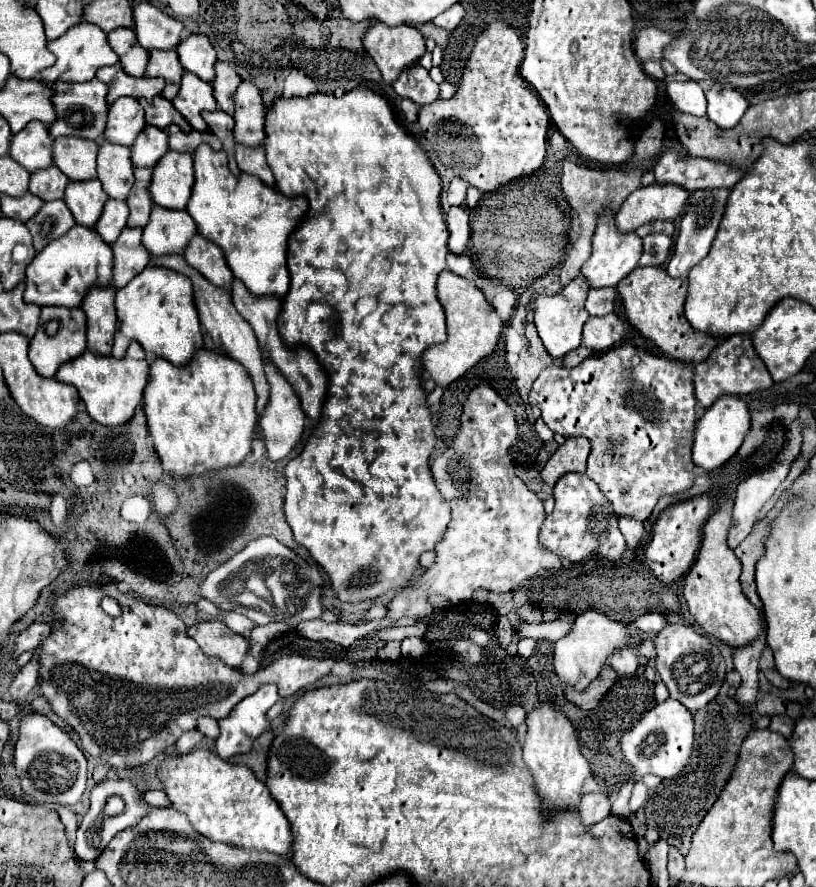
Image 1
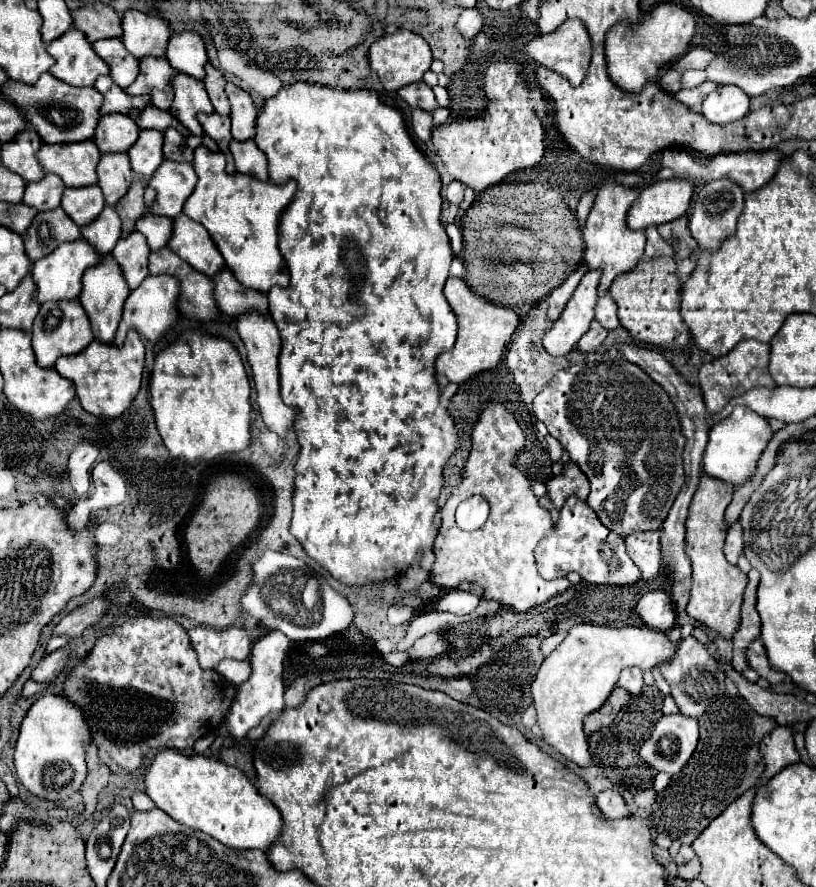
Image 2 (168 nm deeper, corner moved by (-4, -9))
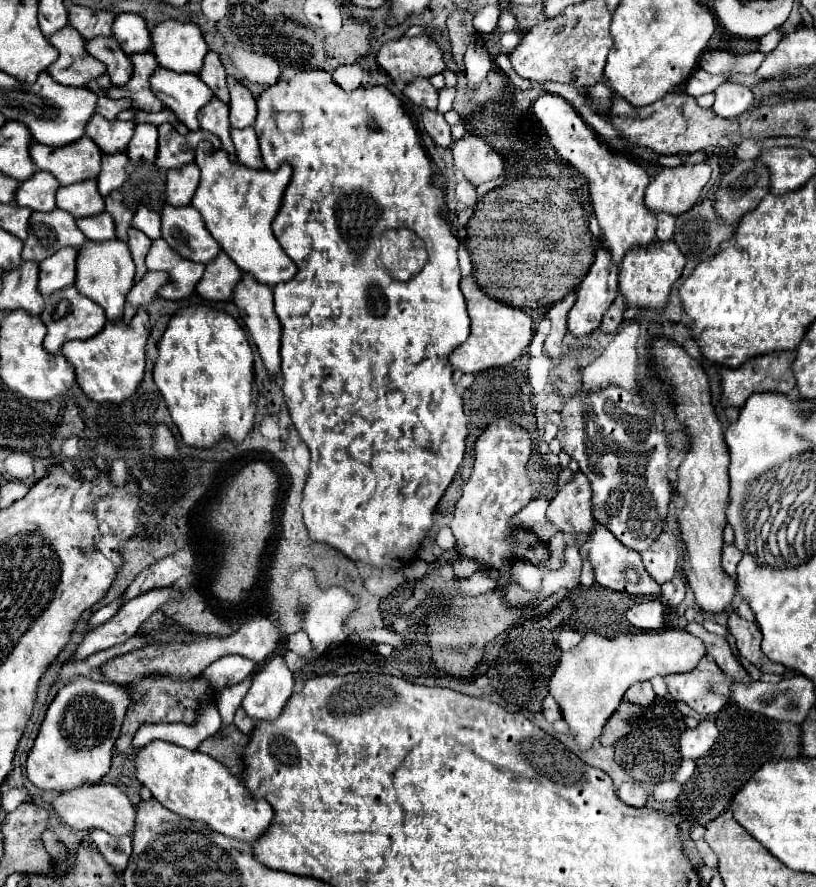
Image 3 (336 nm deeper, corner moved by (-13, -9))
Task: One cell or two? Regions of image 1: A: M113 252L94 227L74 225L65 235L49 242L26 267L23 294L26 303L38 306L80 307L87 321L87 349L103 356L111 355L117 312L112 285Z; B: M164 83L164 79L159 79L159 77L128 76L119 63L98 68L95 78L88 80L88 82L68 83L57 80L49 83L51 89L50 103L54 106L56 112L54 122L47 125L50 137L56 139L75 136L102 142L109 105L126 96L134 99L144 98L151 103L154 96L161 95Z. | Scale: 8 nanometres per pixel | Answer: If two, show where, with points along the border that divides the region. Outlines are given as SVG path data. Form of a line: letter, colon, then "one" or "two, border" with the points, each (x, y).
A: two, border (110, 283), (93, 286), (83, 296), (80, 306)
B: two, border (95, 78), (97, 77), (106, 86), (105, 101), (108, 105)

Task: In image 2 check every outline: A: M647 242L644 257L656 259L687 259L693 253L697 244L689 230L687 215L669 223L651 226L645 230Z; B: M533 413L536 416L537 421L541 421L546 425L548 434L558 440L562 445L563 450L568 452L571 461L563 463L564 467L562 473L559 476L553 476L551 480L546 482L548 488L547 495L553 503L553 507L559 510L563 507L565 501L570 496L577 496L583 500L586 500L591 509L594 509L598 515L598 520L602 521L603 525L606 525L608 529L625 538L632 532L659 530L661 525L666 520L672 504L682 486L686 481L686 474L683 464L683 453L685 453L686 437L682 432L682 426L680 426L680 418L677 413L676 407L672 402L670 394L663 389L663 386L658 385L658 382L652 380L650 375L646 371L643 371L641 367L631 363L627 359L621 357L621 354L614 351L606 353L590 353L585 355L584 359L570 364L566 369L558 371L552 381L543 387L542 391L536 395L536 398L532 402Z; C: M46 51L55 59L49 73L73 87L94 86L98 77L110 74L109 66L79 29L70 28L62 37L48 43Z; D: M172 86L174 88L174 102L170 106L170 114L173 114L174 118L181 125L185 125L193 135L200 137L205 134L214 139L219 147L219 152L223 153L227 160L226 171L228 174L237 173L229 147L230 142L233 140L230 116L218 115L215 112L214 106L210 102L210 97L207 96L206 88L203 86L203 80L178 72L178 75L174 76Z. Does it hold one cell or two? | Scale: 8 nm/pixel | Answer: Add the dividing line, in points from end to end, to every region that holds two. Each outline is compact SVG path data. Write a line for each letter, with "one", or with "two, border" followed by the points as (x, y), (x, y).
A: two, border (657, 226), (657, 232), (673, 249), (676, 258)
B: two, border (571, 460), (577, 465), (588, 481), (590, 488), (587, 497), (584, 499)
C: one
D: two, border (214, 112), (201, 112), (197, 116), (197, 120), (205, 133)

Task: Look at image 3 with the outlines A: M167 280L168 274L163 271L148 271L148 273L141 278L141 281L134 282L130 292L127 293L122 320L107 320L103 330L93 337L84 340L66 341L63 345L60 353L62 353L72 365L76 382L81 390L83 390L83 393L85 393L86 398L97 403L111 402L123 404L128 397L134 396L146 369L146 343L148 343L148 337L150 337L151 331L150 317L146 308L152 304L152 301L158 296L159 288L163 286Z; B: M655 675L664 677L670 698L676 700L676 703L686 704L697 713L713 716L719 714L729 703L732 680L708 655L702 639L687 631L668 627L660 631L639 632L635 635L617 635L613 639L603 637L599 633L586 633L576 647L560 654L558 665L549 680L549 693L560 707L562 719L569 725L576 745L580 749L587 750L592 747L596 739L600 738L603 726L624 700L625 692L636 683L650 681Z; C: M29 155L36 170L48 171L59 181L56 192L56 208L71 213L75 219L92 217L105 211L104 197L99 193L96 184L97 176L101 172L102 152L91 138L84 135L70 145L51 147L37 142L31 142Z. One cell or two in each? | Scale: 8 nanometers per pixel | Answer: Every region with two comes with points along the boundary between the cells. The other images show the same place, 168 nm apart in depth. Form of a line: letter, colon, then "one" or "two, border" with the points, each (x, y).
A: two, border (145, 308), (140, 307), (129, 321), (122, 321)
B: two, border (707, 655), (689, 672), (672, 673), (664, 678)
C: two, border (95, 180), (81, 180), (73, 184), (60, 186)

